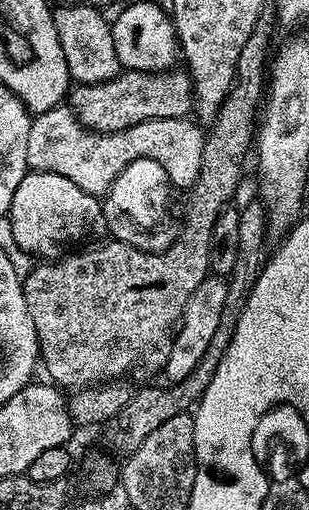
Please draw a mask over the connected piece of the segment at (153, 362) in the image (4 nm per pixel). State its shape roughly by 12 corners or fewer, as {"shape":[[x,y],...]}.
{"shape":[[107,239],[22,278],[41,365],[64,390],[160,372],[209,276],[133,287]]}

